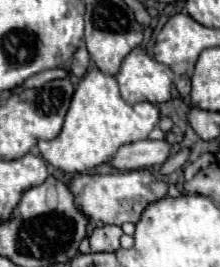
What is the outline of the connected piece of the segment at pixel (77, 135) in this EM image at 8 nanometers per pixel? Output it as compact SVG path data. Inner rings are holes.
M91 69L75 89L61 133L51 141L39 141L39 151L47 163L65 173L87 173L109 163L121 145L147 139L157 121L159 109L155 105L125 103L119 95L117 79L99 69Z

